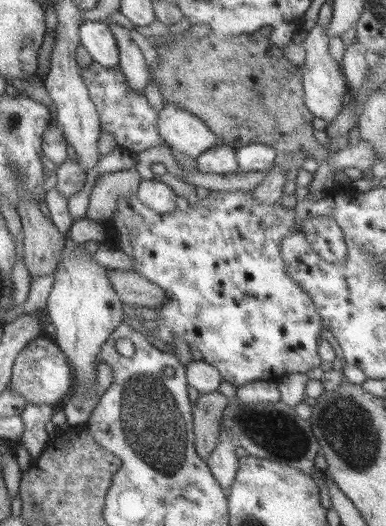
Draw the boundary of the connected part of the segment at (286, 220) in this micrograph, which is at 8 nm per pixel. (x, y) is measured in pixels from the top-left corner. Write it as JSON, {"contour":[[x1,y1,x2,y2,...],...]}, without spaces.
{"contour":[[209,190,209,196,205,200,199,199,199,205,189,207,189,210,179,210,176,208,171,213,165,213,161,215,156,211,153,211,150,207,147,207,140,199,138,194,130,195,130,197,120,197,118,201,115,213,111,219,102,223,108,230,115,230,118,233,119,240,115,241,115,234,108,234,107,243,114,245,125,251,125,253,133,259,134,270,140,273,143,277,146,277,153,285,161,287,168,295,168,301,161,307,153,307,161,315,160,319,156,322,159,324,157,330,155,330,156,337,163,340,165,343,169,343,173,346,173,337,183,338,188,342,189,347,195,346,204,357,204,360,211,365,214,365,222,375,225,381,229,381,237,388,245,385,246,383,255,383,259,380,278,380,279,377,288,373,306,373,309,369,320,367,322,362,321,356,318,352,318,337,322,330,322,317,314,306,313,300,289,275,286,263,282,258,281,242,284,237,292,235,294,232,303,232,308,244,316,251,321,258,331,262,332,264,341,264,348,254,348,247,344,233,339,227,339,224,331,216,319,216,311,215,305,219,296,219,294,210,287,210,280,202,273,205,267,205,265,203,257,203,252,197,253,191,211,191]]}

